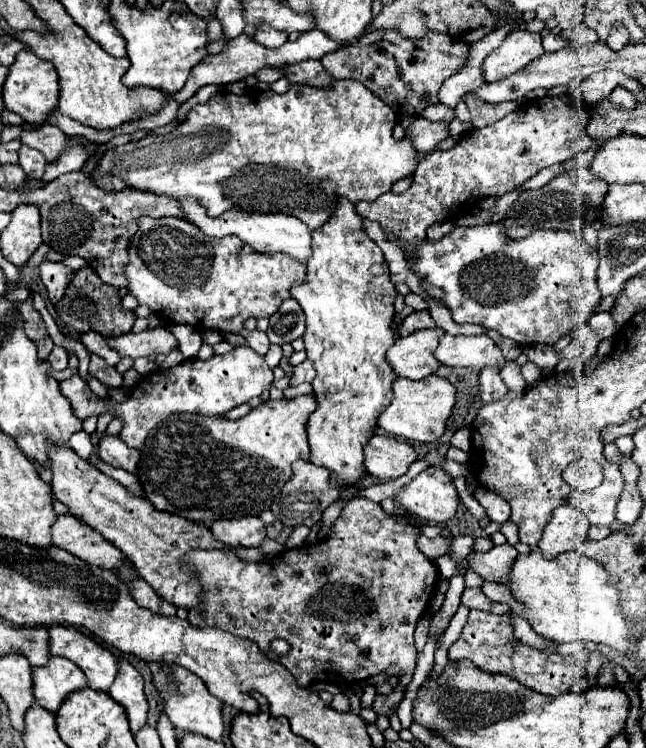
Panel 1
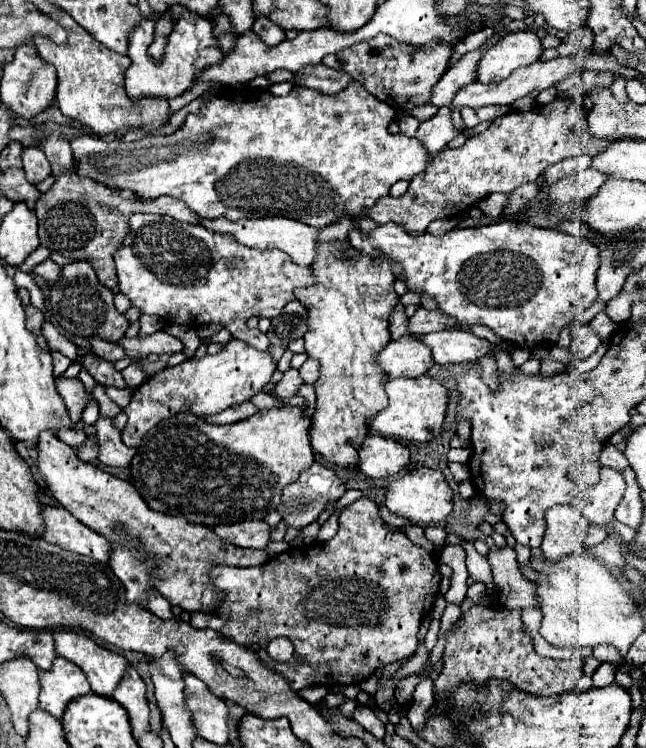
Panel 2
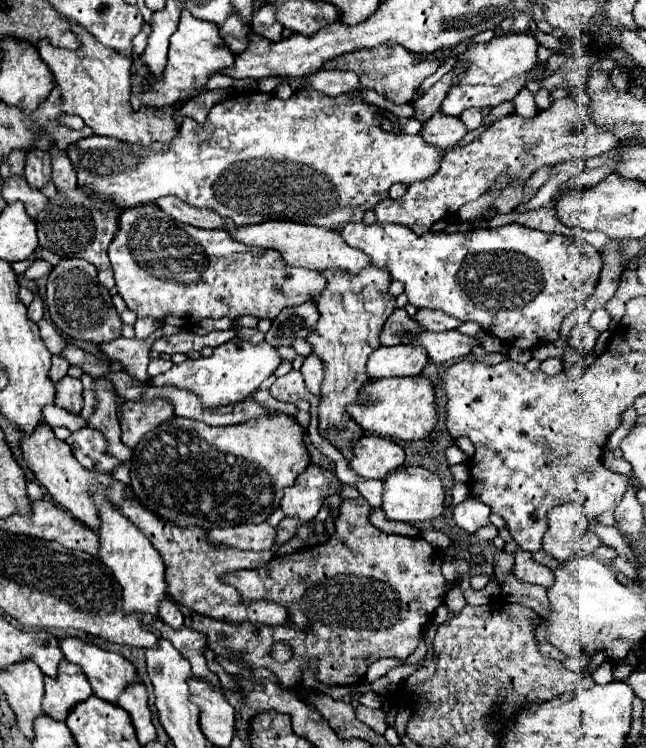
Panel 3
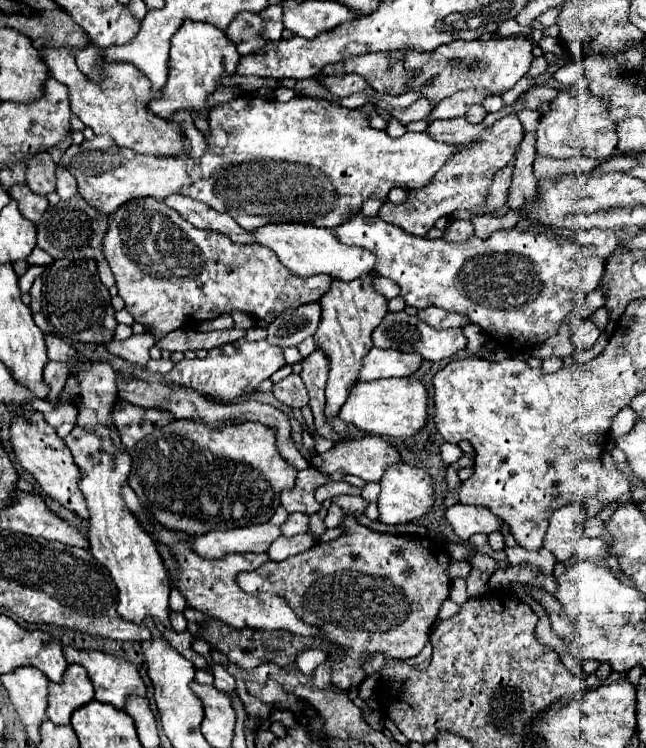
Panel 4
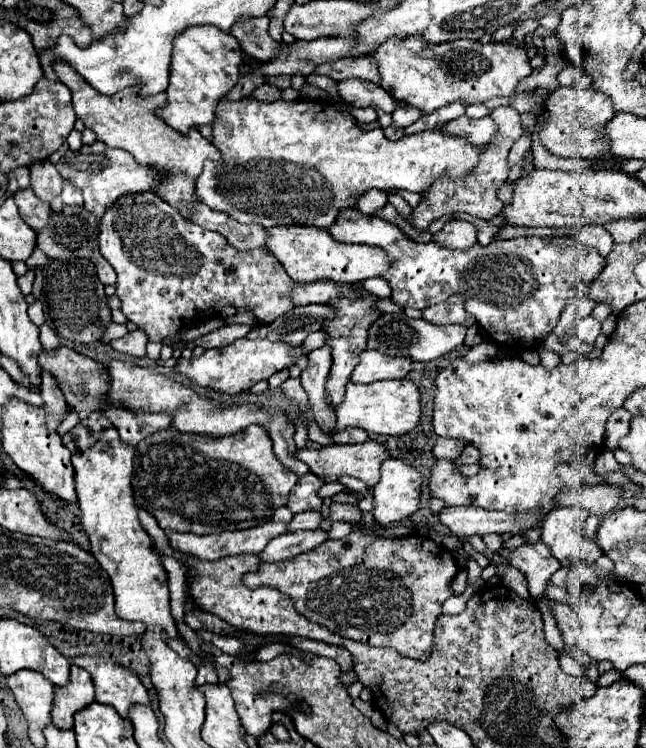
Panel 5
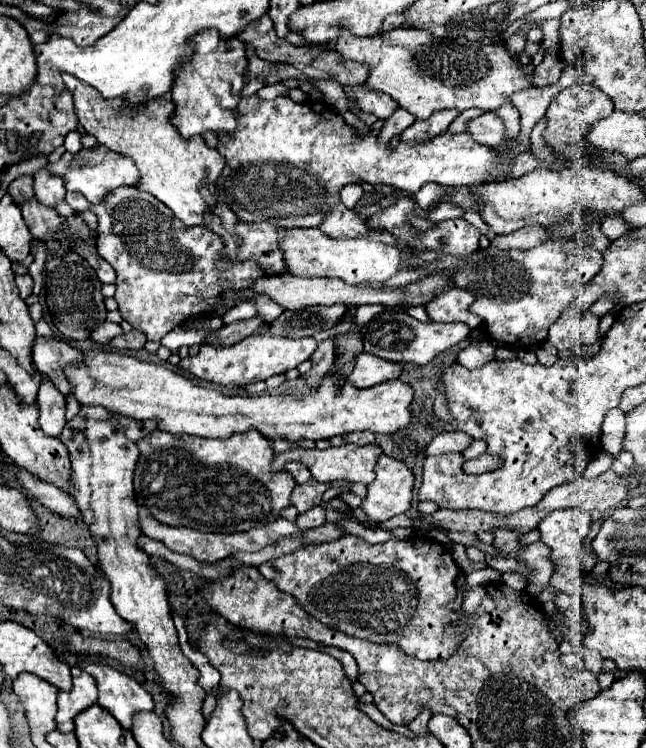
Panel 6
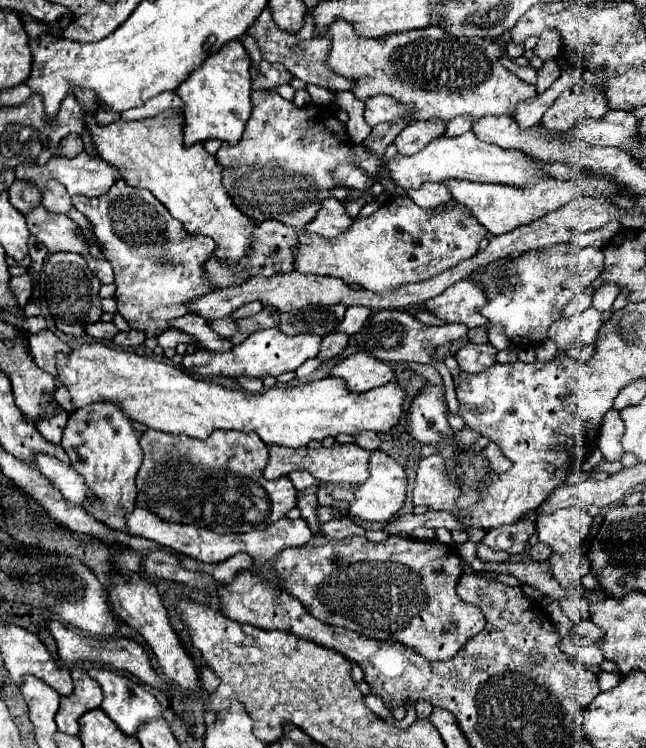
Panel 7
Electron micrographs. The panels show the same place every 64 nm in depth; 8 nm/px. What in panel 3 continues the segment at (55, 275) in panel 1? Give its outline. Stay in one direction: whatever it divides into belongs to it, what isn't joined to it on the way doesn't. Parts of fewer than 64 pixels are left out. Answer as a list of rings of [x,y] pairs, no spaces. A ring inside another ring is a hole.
[[[36,260],[28,270],[26,270],[26,278],[30,278],[30,280],[38,280],[38,278],[42,278],[42,276],[48,276],[52,272],[52,264],[48,264],[46,260]]]

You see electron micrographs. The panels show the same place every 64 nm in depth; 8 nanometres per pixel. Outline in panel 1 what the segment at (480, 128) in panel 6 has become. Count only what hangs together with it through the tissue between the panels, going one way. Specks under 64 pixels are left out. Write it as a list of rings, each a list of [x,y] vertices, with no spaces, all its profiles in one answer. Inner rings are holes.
[[[416,118],[416,122],[408,126],[406,136],[416,150],[426,154],[434,150],[436,144],[448,136],[448,130],[444,122],[428,122],[424,118]]]

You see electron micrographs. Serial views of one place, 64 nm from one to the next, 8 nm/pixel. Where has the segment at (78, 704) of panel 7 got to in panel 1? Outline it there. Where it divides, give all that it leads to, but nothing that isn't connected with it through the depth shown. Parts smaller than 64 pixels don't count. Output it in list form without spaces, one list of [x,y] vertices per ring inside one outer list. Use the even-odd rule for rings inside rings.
[[[50,656],[46,666],[32,668],[32,684],[36,702],[50,712],[60,708],[66,694],[88,686],[84,672],[74,662],[60,656]]]

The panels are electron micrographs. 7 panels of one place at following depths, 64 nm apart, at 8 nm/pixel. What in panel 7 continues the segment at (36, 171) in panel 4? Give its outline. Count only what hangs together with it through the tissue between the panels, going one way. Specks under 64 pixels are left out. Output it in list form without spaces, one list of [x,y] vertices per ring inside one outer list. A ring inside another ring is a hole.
[[[50,180],[44,190],[42,190],[42,206],[50,212],[56,214],[66,214],[72,204],[70,204],[70,194],[64,190],[64,186],[56,180]]]

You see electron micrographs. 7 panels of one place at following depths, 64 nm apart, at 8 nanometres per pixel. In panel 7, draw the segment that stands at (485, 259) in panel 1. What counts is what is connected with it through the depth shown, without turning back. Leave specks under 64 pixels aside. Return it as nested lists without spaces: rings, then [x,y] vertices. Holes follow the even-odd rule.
[[[328,198],[328,200],[322,202],[322,208],[320,208],[316,220],[310,222],[304,230],[306,232],[316,232],[324,238],[336,238],[342,232],[346,232],[352,222],[354,220],[348,216],[344,204],[336,198]],[[556,244],[556,246],[546,246],[546,248],[540,248],[536,252],[524,252],[524,254],[518,254],[518,256],[510,256],[510,258],[500,258],[496,262],[490,262],[488,266],[472,272],[472,280],[476,280],[488,302],[478,310],[482,316],[486,316],[494,326],[502,326],[504,334],[512,340],[512,342],[518,342],[516,346],[520,344],[532,344],[532,342],[542,342],[546,340],[546,332],[550,328],[552,322],[558,320],[562,308],[568,304],[568,300],[582,292],[584,288],[588,288],[598,276],[600,276],[600,270],[604,266],[604,254],[600,248],[568,248],[570,244]]]

